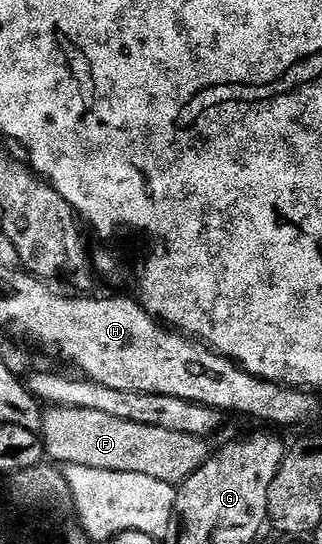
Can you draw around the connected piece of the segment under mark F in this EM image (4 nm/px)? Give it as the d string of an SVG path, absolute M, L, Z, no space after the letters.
M49 406L42 414L40 436L46 457L59 466L136 471L175 487L195 473L212 452L207 438L164 431L164 427L144 427L144 423L128 423L128 419L116 419L116 415L104 415L104 411L92 411L88 407Z

